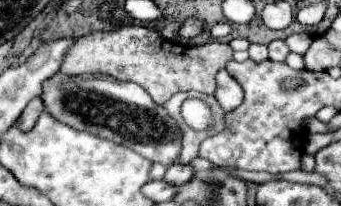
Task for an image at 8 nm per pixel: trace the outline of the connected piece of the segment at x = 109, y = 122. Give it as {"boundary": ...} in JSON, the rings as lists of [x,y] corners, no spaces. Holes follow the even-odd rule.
{"boundary":[[[61,73],[53,75],[43,83],[43,95],[29,101],[25,111],[21,113],[21,129],[29,131],[41,111],[45,109],[55,119],[73,125],[75,129],[85,129],[93,135],[107,137],[119,145],[125,145],[153,163],[169,165],[163,181],[169,185],[181,185],[191,179],[193,169],[189,165],[173,163],[181,151],[181,131],[177,123],[169,117],[169,113],[153,103],[149,93],[139,87],[137,83],[121,83],[109,75],[79,75],[79,77],[65,77]],[[43,101],[45,105],[43,105]],[[173,163],[173,165],[171,165]]]}

